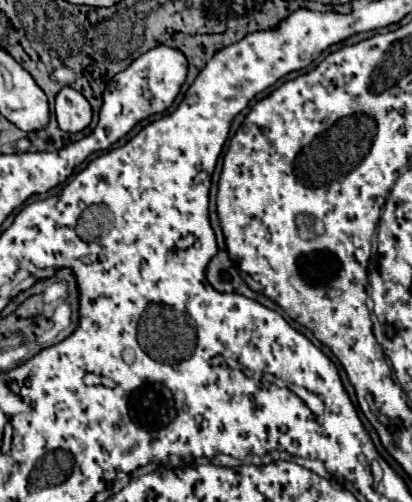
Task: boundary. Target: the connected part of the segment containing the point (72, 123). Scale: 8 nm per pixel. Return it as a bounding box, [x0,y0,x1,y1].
[54,86,92,132]

